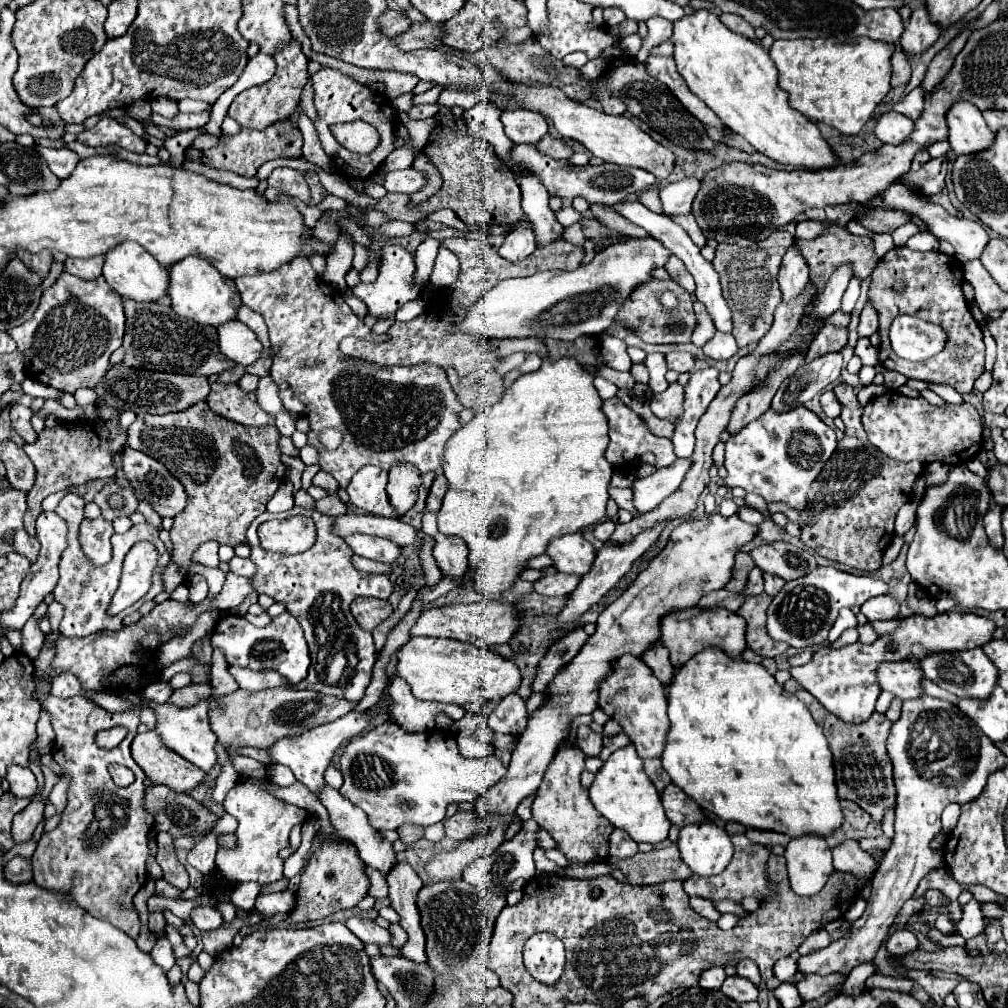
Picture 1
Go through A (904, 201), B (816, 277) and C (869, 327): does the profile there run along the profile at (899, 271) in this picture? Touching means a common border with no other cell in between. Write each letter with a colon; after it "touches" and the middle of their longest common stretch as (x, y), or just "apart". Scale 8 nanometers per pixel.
A: touches (958, 258)
B: touches (875, 267)
C: touches (876, 313)

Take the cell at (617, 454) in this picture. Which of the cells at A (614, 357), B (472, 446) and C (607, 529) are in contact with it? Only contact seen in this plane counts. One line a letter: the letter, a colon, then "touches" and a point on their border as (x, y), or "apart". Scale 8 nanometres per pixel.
A: apart
B: touches (608, 437)
C: apart

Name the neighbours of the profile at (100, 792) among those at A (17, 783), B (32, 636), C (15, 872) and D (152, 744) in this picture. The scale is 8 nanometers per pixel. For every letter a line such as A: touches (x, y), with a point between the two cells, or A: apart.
A: apart
B: apart
C: touches (32, 869)
D: touches (134, 759)

